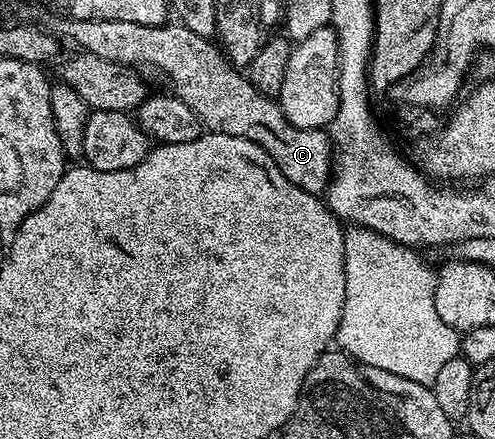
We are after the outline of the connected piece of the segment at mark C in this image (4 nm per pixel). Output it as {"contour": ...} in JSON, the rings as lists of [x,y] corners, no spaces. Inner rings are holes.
{"contour":[[[70,19],[62,27],[61,34],[71,39],[75,43],[75,48],[92,53],[96,57],[104,57],[108,61],[124,67],[141,68],[141,63],[146,67],[151,67],[154,71],[159,71],[164,78],[170,82],[169,90],[196,117],[200,117],[203,128],[210,133],[224,133],[232,137],[244,137],[244,141],[252,141],[252,145],[260,145],[272,161],[292,181],[292,185],[300,185],[308,193],[321,196],[330,185],[332,168],[336,162],[336,151],[332,146],[332,140],[325,130],[300,129],[284,117],[277,98],[260,93],[250,84],[249,79],[237,66],[226,57],[223,49],[217,42],[211,41],[207,36],[200,33],[192,33],[184,24],[177,21],[167,21],[161,27],[145,27],[136,25],[132,21],[80,21]]]}

